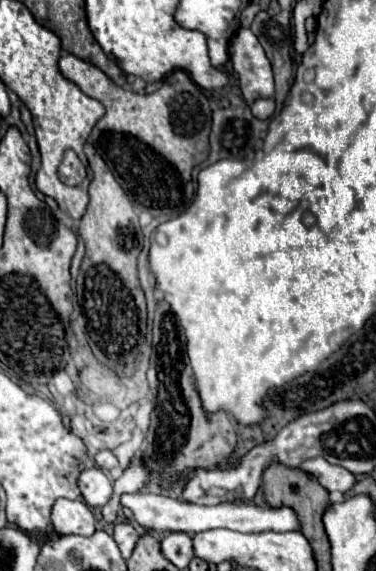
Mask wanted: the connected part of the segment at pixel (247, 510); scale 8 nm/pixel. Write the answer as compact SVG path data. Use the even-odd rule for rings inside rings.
M123 493L121 505L129 507L135 515L135 521L151 531L167 533L167 531L185 531L185 533L199 533L207 529L233 529L241 533L263 533L263 531L299 531L299 517L291 507L269 507L269 505L253 505L253 503L235 503L227 501L215 507L201 507L195 503L181 503L165 495L147 495L147 493Z

